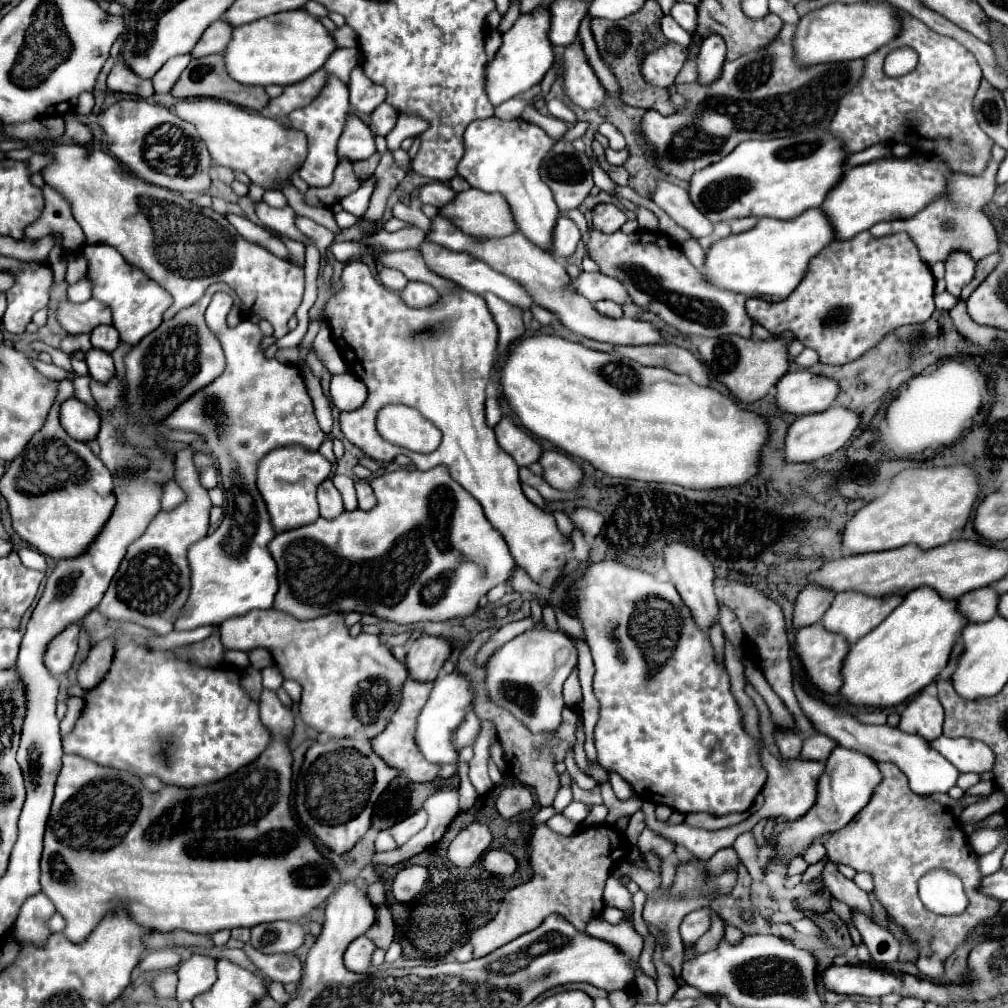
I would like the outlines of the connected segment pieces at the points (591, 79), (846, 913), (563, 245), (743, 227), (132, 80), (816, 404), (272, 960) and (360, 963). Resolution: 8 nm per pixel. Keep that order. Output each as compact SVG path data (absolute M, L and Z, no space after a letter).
M574 42L566 48L562 58L562 90L564 94L582 110L602 108L606 94L596 74L588 62L584 62L584 52L580 50L580 42Z
M832 900L832 910L848 924L848 926L854 926L854 920L852 920L852 912L848 910L848 906L844 906L842 902L836 902L836 900Z
M560 216L554 226L554 242L552 242L554 256L560 256L560 258L572 256L578 242L580 242L578 226L568 216Z
M738 218L738 220L732 220L730 222L730 228L734 234L740 234L740 232L748 232L756 226L758 218Z
M116 64L112 68L112 72L108 74L106 86L108 86L108 92L134 94L140 98L150 98L154 94L150 80L136 78L136 74L130 74L130 70L126 66L120 66L120 64Z
M786 372L776 384L776 406L794 416L822 412L838 394L836 382L810 372Z
M250 944L244 948L246 956L272 980L288 984L298 982L302 976L302 962L296 958L296 954L262 954Z
M360 936L358 940L354 940L348 946L348 950L344 954L346 968L352 972L368 972L374 950L376 950L376 944L372 944L366 936Z

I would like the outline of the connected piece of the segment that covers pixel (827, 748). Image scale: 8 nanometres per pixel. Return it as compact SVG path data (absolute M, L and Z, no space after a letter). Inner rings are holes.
M812 734L804 740L804 750L802 750L802 758L808 760L826 760L830 756L830 752L836 748L836 740L824 736L824 734Z

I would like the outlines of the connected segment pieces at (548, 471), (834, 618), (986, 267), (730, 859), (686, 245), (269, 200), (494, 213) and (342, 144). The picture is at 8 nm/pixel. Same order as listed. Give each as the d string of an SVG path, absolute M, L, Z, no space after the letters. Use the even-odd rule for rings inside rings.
M542 452L540 456L540 466L542 466L542 476L546 482L550 482L550 486L558 488L558 490L574 490L580 486L582 480L582 468L568 458L562 452Z
M836 594L820 624L834 634L842 634L848 644L874 630L902 598L864 598L862 594Z
M990 254L990 256L986 256L986 258L982 258L982 260L976 264L976 274L974 274L974 278L962 288L960 298L966 300L966 298L972 294L972 290L976 290L976 286L994 270L996 262L1000 262L1000 254Z
M732 846L718 850L718 852L706 862L706 868L710 868L710 870L708 870L710 874L712 874L712 872L720 872L720 870L724 870L724 868L728 868L728 866L738 866L738 856L736 856L736 852L734 852Z
M692 240L692 242L682 242L680 248L686 254L686 258L700 270L704 264L704 250L700 248L700 244L696 240Z
M274 190L274 192L266 192L264 194L264 202L268 204L268 206L272 206L272 208L284 208L286 206L286 198L284 198L284 194L280 192L280 190Z
M470 188L466 192L460 192L454 196L452 202L442 206L438 210L444 218L452 220L464 234L476 238L476 240L490 240L490 238L502 238L516 230L516 224L512 222L512 214L508 210L508 204L504 202L502 194L486 194L482 190Z
M356 114L348 116L344 124L344 132L338 140L338 156L358 162L370 158L374 152L376 152L376 144L370 126L362 122Z

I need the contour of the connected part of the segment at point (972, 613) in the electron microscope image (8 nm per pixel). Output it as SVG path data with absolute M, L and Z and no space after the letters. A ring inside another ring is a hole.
M978 588L968 594L964 594L958 602L958 612L968 620L968 622L988 622L990 618L996 616L998 608L998 594L994 588Z

